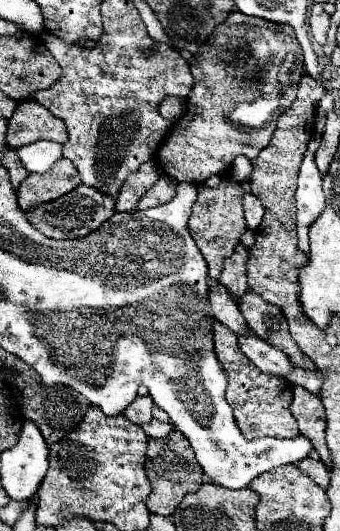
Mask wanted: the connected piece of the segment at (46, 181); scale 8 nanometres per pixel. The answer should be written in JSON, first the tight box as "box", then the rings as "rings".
{"box":[18,158,80,210],"rings":[[[60,158],[48,172],[30,174],[22,180],[18,188],[18,204],[28,210],[36,204],[54,200],[80,184],[80,174],[68,158]]]}

